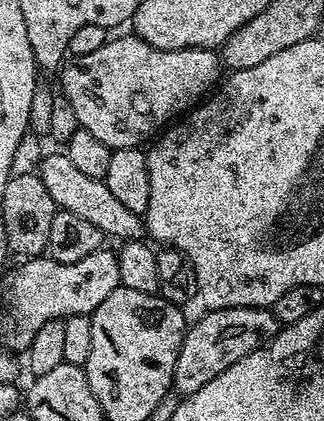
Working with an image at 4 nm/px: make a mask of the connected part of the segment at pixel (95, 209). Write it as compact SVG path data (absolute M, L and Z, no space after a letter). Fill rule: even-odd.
M63 151L50 153L41 162L40 168L38 167L38 175L46 190L50 190L50 198L54 198L59 211L78 214L78 218L98 226L98 230L102 230L105 237L112 239L113 236L116 242L145 239L146 229L141 213L127 209L103 180L82 174L82 170L77 170L74 162L70 162L70 158Z

